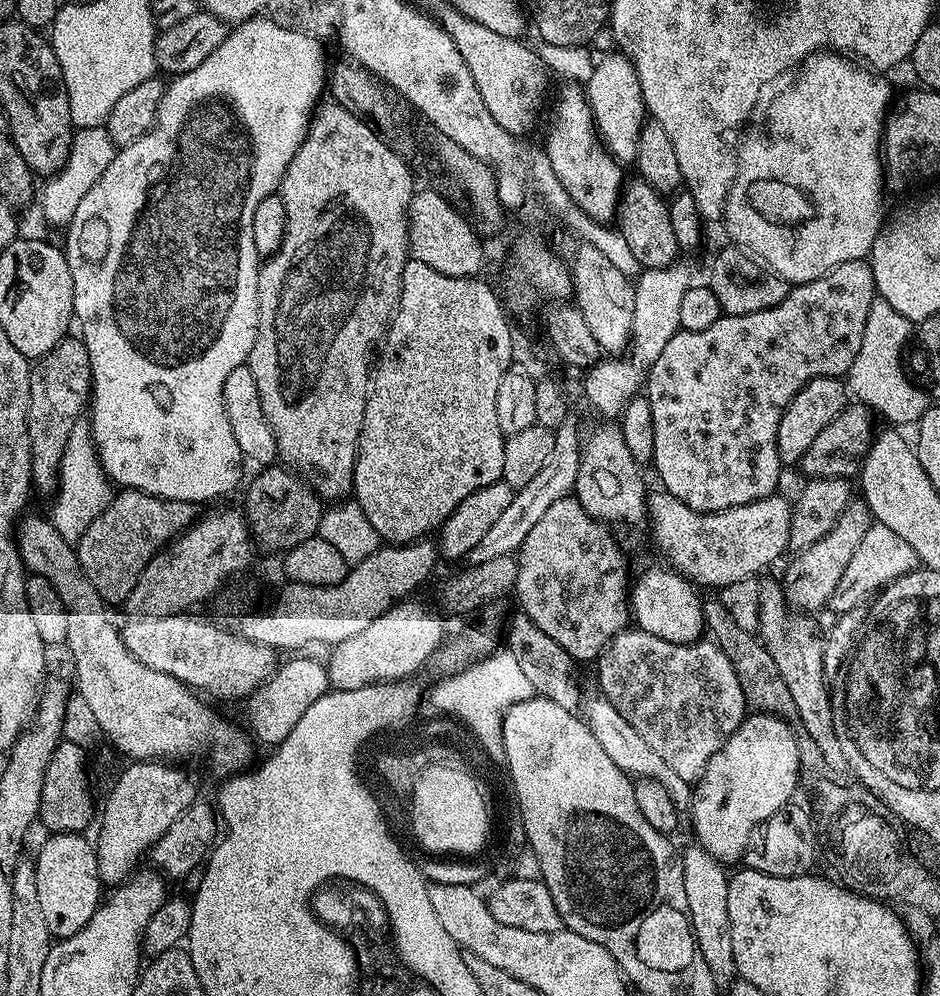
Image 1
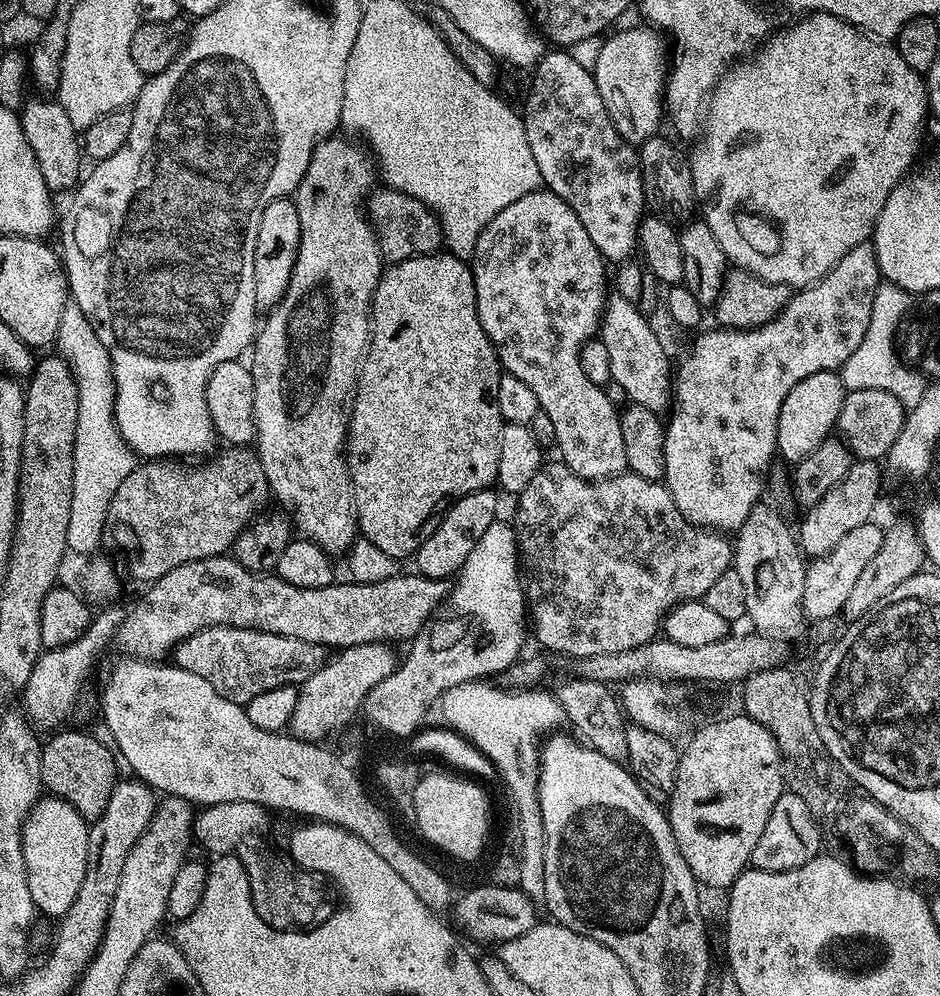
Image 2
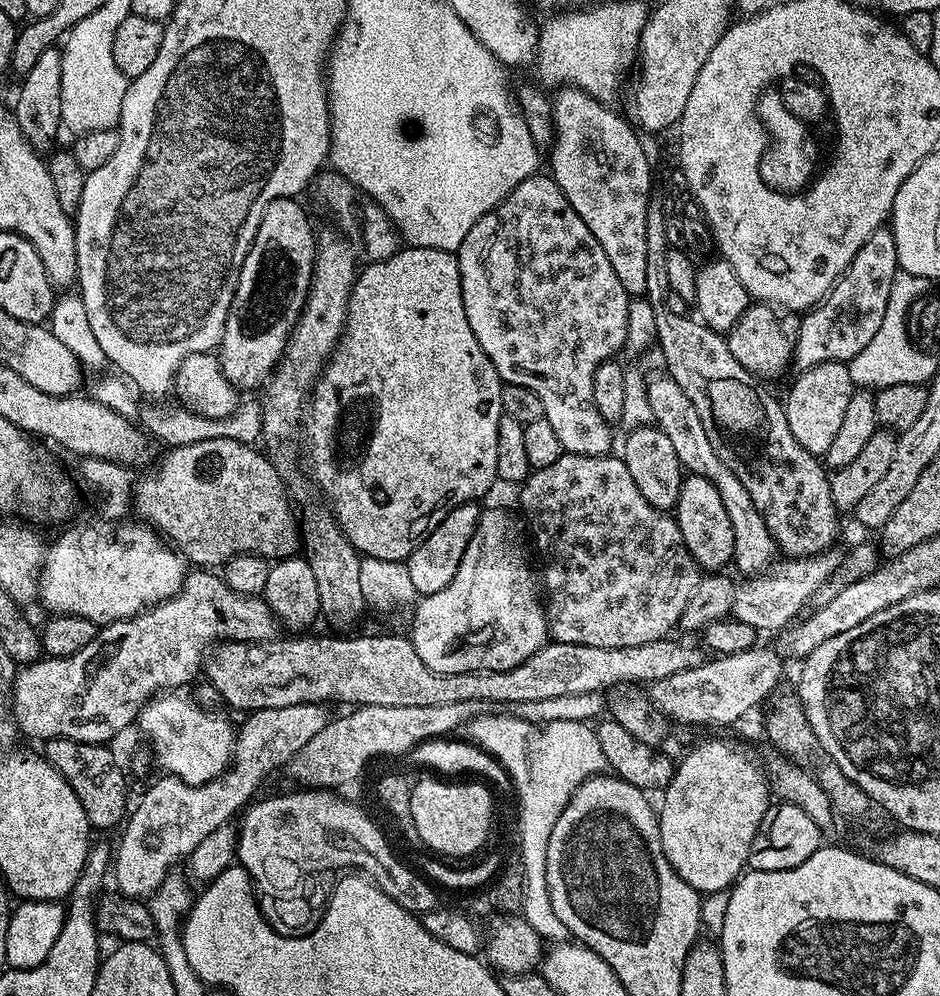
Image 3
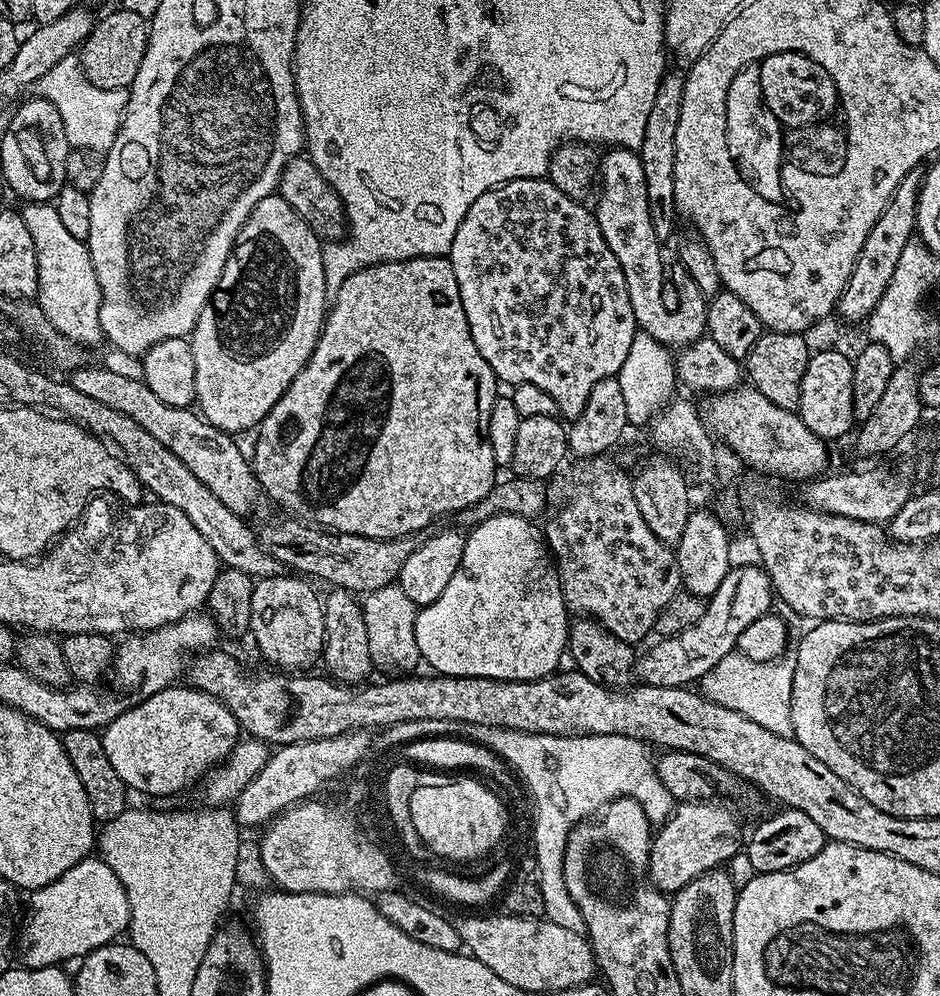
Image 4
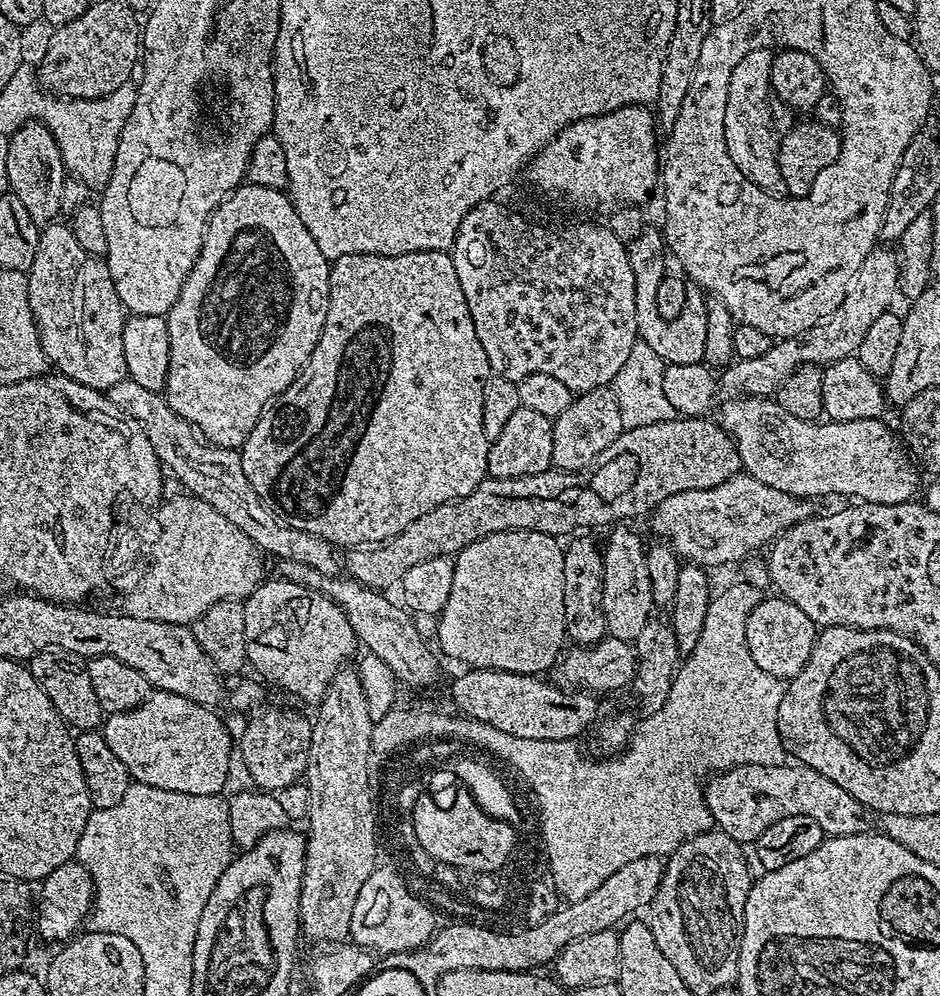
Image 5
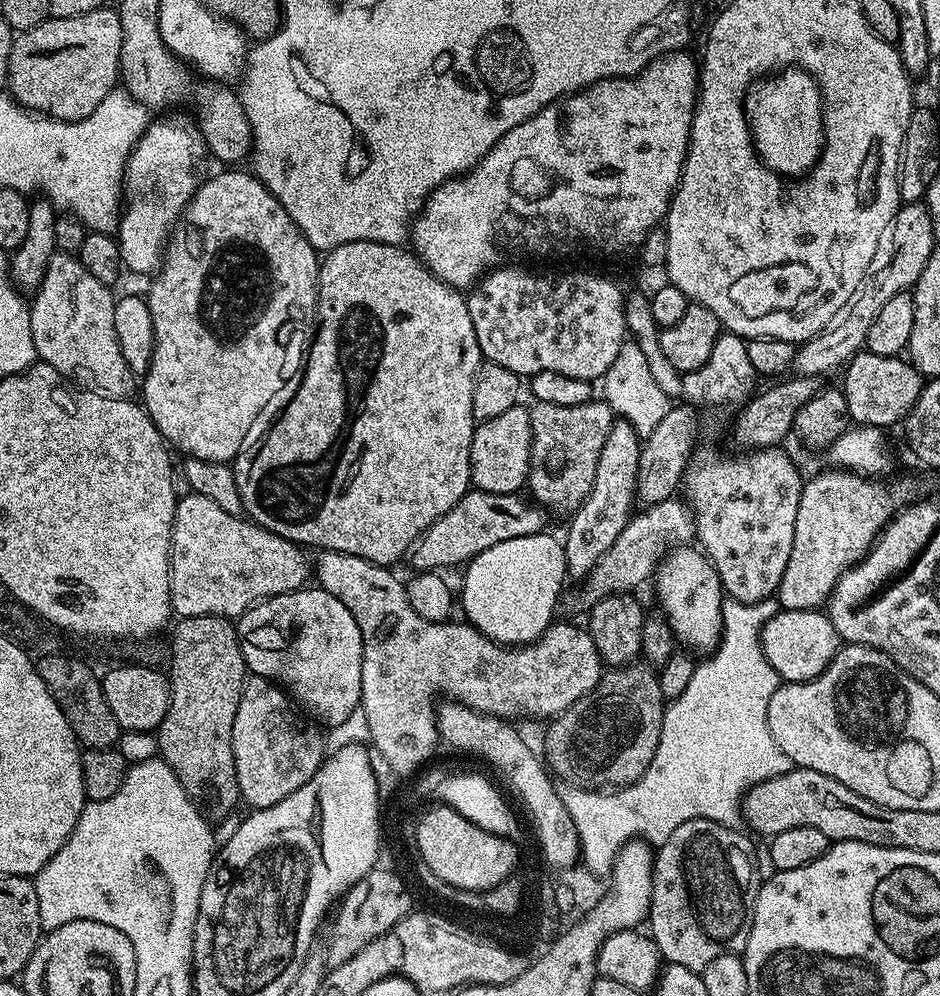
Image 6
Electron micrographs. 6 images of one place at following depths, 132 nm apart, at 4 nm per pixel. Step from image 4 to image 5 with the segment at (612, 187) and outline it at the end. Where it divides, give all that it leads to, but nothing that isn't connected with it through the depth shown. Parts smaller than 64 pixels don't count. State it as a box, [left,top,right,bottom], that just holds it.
[629,229,708,368]

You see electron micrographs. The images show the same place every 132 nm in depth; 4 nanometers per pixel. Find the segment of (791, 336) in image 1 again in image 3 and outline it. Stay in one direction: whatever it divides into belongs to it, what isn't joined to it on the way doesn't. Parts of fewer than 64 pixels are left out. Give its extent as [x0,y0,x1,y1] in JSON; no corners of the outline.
[674,226,898,573]

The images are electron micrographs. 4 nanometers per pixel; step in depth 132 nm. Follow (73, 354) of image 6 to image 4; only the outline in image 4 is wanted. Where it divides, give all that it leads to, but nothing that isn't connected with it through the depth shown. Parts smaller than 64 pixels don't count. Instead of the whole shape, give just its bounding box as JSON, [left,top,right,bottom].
[19,203,102,345]

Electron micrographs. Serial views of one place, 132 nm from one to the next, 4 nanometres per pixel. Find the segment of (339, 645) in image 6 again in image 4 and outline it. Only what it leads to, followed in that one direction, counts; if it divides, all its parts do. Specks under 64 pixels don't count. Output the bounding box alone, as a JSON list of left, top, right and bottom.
[248,574,324,670]

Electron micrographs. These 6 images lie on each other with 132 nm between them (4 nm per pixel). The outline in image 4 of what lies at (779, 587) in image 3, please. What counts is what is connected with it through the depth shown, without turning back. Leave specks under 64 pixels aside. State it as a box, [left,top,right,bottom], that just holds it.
[634,566,774,688]

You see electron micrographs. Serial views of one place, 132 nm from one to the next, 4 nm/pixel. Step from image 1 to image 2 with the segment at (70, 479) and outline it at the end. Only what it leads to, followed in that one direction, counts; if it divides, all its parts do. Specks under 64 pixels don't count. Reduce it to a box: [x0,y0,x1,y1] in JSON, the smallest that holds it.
[54,302,138,556]

